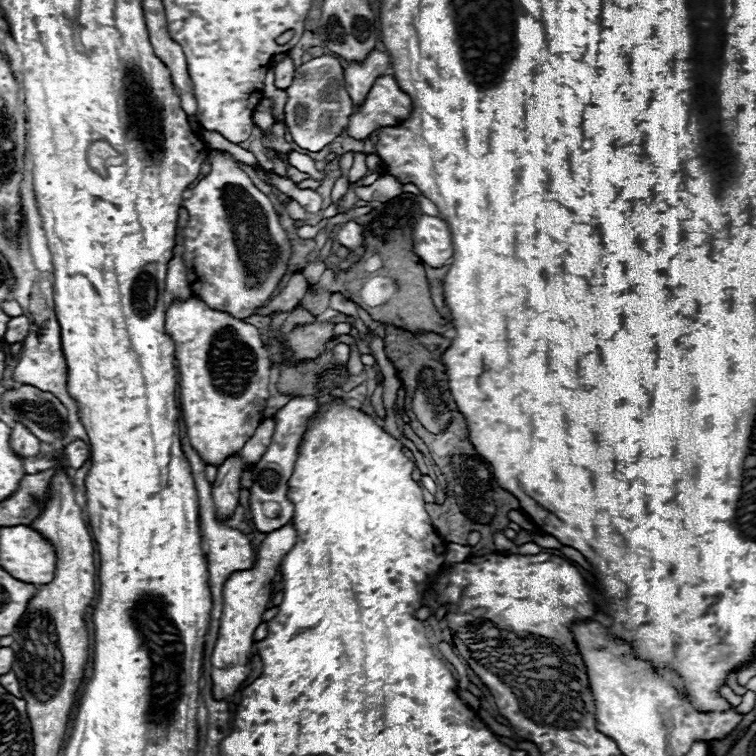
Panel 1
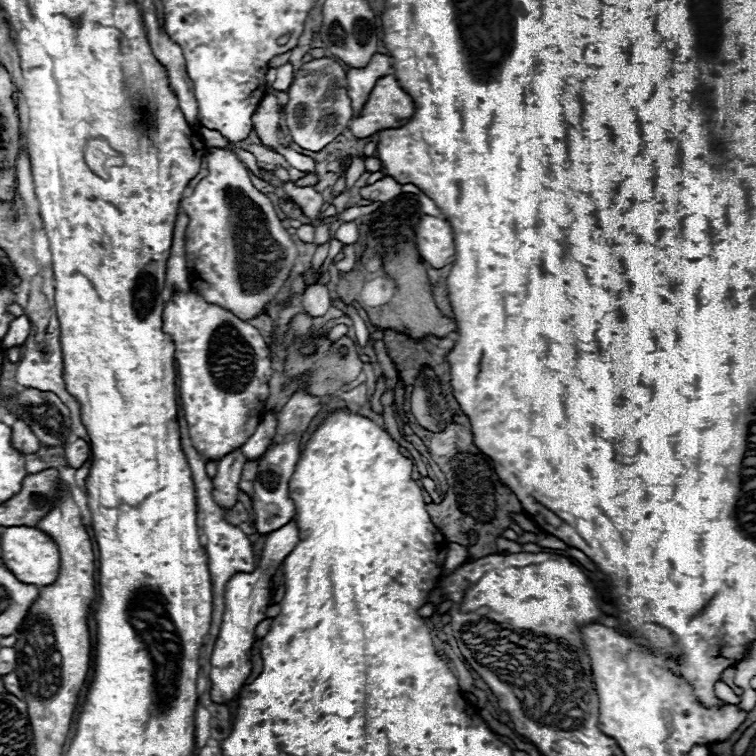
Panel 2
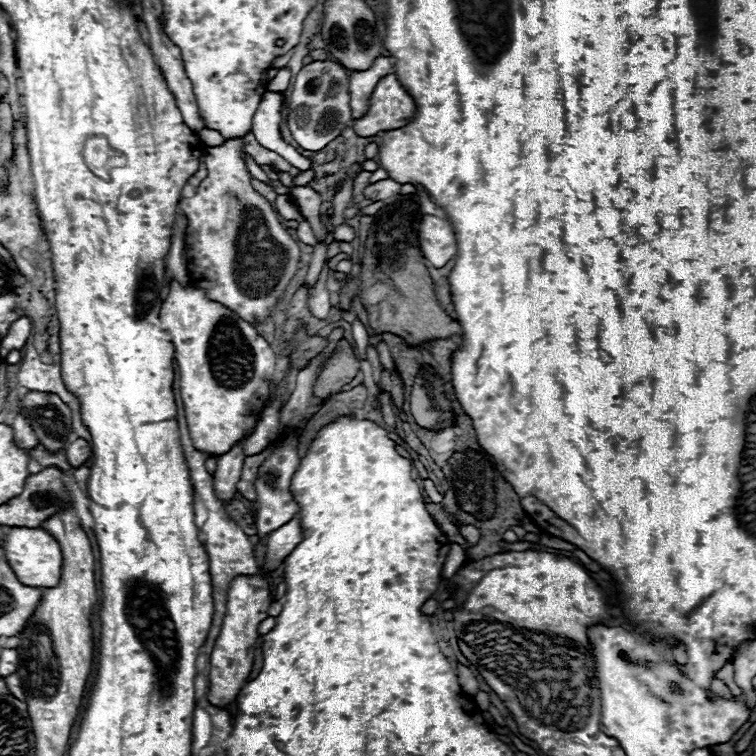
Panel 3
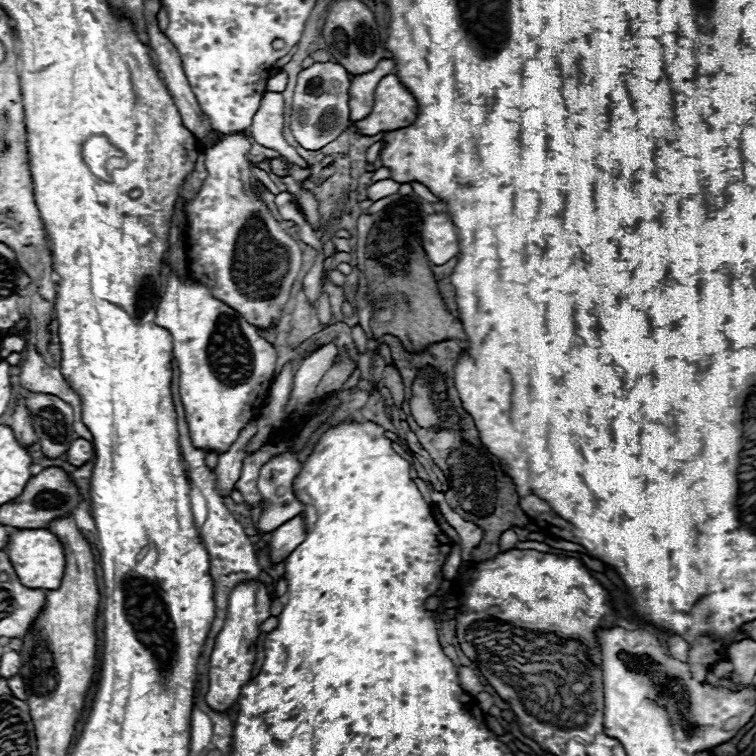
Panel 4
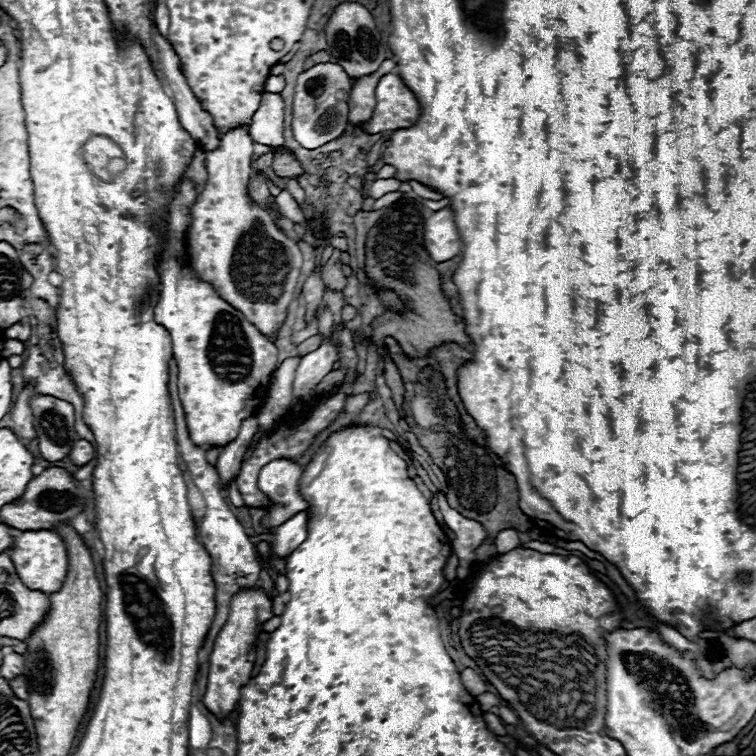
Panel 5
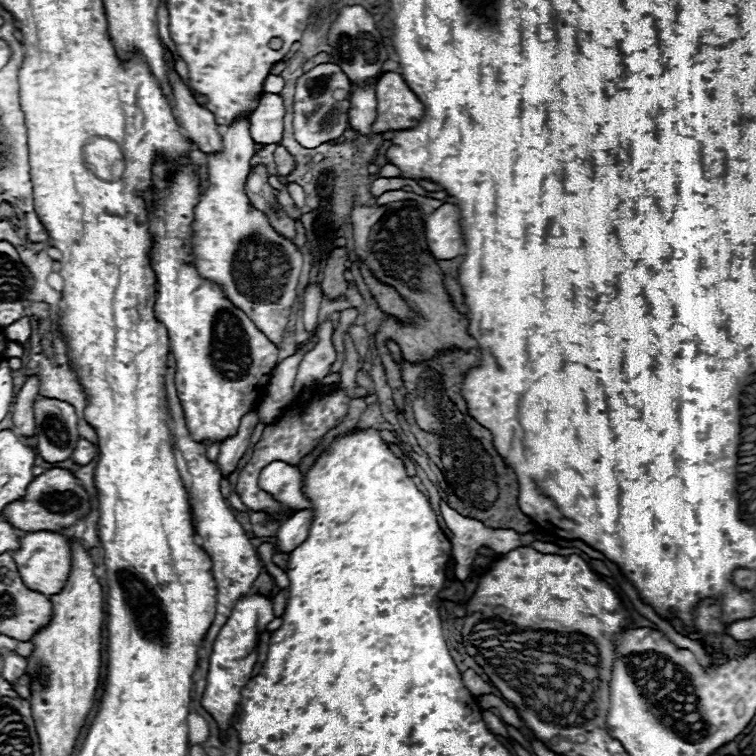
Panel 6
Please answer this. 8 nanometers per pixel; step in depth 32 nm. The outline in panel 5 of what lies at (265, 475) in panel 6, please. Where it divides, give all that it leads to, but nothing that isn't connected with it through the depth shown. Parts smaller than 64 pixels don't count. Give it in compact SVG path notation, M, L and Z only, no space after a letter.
M276 458L260 470L258 488L274 504L260 522L264 528L276 528L290 520L290 516L306 510L306 502L298 496L300 472L300 464L288 458Z

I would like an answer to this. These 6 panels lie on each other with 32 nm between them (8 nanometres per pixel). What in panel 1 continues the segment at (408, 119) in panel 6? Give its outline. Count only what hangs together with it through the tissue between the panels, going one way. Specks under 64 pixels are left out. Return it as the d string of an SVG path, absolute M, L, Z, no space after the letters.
M378 76L366 100L348 118L346 132L350 138L362 140L380 126L400 124L410 114L412 100L402 92L392 76Z

